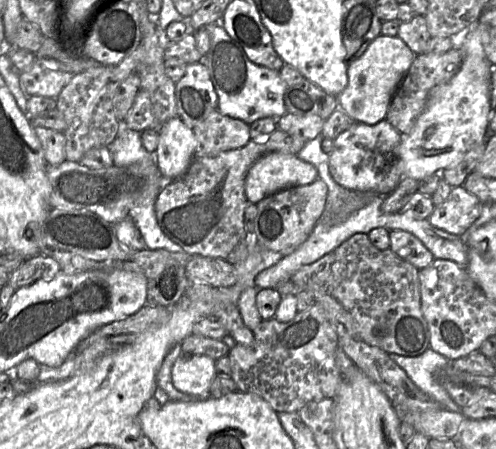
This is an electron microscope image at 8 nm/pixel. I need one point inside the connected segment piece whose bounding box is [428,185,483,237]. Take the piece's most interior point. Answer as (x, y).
(457, 213)

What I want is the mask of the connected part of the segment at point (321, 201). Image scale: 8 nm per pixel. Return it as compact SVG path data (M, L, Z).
M321 179L276 191L257 203L257 215L249 229L255 233L261 247L279 252L283 257L291 255L306 242L322 217L327 193L327 185Z

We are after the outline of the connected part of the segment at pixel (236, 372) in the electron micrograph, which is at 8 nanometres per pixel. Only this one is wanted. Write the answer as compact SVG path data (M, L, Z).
M313 303L287 322L274 317L263 320L252 332L252 345L236 343L227 353L237 391L258 395L277 413L298 412L307 402L323 398L334 400L341 384L335 361L338 334L319 304Z

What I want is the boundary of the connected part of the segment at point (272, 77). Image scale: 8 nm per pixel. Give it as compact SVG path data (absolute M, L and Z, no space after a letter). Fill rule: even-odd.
M222 20L204 27L210 35L210 49L203 55L200 63L207 67L217 93L217 110L248 124L260 118L282 117L287 112L284 94L288 86L280 77L279 71L253 63L241 45L226 32Z

